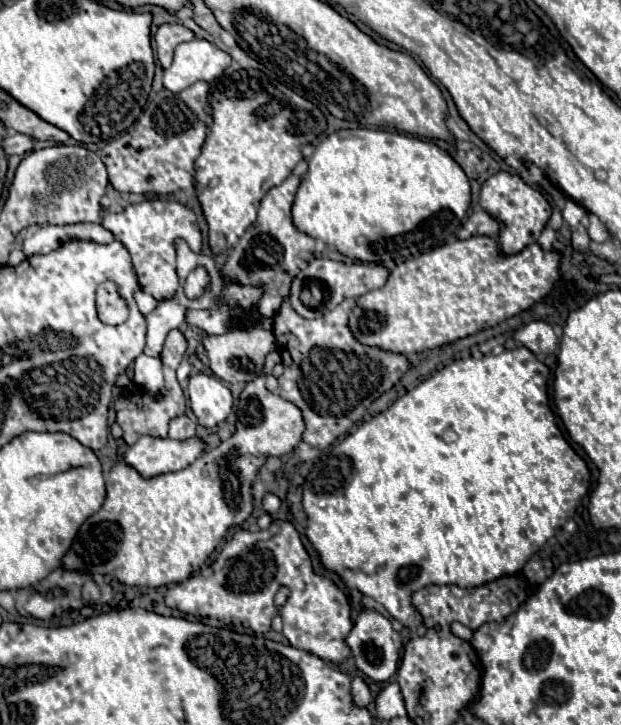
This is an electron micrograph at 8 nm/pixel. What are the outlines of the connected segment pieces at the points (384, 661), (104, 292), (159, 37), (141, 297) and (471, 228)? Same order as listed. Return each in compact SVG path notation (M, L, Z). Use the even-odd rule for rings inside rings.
M362 610L358 614L350 634L346 636L346 644L352 650L356 668L362 670L374 682L384 682L396 672L398 658L400 658L400 648L402 648L402 638L392 628L390 620L386 616L382 616L380 612L376 612L376 610Z
M104 282L104 284L98 286L96 308L98 308L100 320L104 324L110 324L110 326L122 324L128 318L128 306L120 298L120 294L116 290L116 284L112 284L112 282Z
M162 24L158 30L156 30L156 36L154 36L154 42L156 42L156 52L158 52L158 60L162 64L162 68L168 68L172 64L172 56L174 56L174 48L180 44L180 42L188 42L188 40L194 40L194 32L188 30L186 26L182 24Z
M138 290L138 292L134 294L134 298L136 298L136 304L138 304L138 308L140 308L142 314L150 314L152 308L156 308L156 304L160 304L160 302L156 302L152 296L144 294L142 290Z
M474 210L468 220L465 220L458 232L459 239L468 239L474 234L484 234L484 236L498 236L502 230L502 224L490 216L486 210Z

